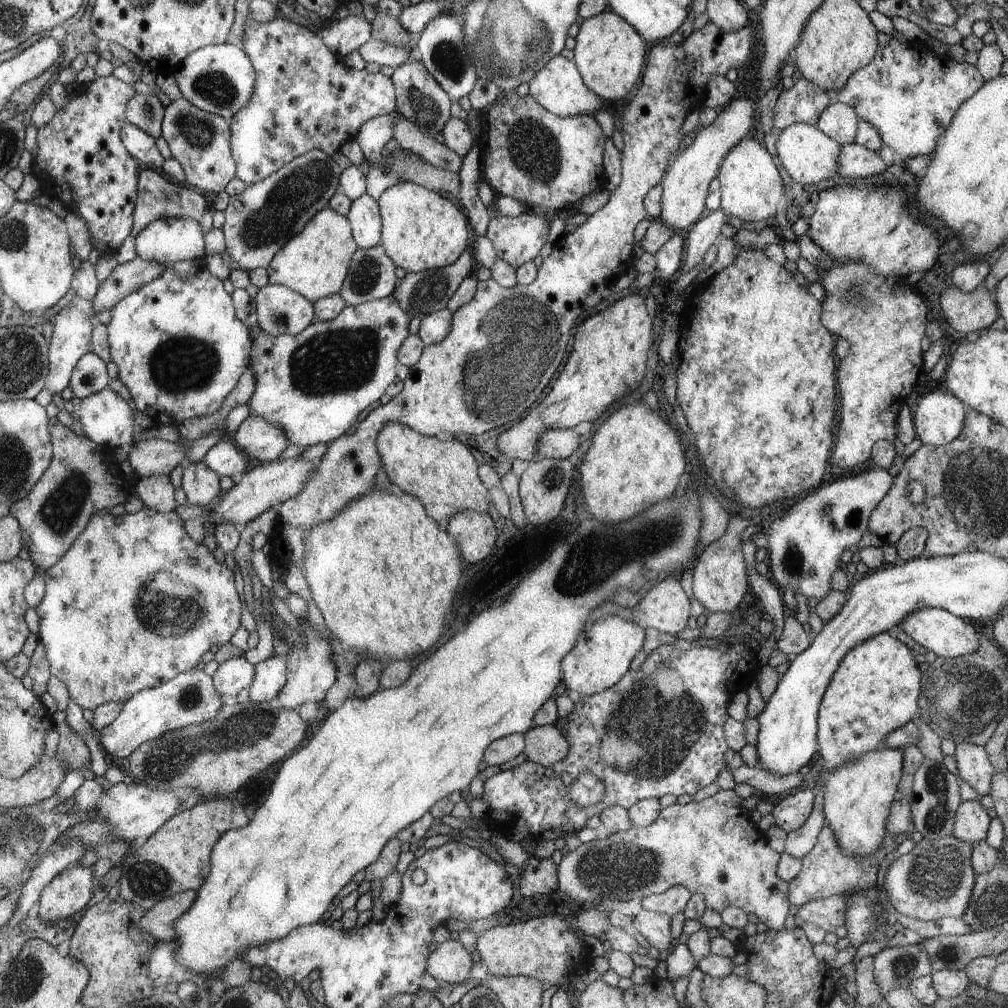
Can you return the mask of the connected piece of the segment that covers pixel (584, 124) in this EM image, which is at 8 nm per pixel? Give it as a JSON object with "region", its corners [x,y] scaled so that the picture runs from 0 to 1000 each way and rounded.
{"region":[[[505,89],[502,90],[502,97],[490,101],[482,112],[482,128],[478,130],[475,139],[479,152],[479,178],[492,193],[507,194],[521,201],[525,208],[536,205],[540,208],[558,208],[597,185],[597,153],[601,137],[587,115],[552,115],[551,112],[544,111],[526,92],[514,95],[512,90]]]}

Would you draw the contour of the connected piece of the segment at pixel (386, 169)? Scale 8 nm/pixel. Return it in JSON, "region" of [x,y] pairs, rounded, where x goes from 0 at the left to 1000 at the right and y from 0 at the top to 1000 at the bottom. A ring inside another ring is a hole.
{"region":[[[403,148],[393,149],[387,155],[381,156],[379,161],[368,164],[362,176],[364,179],[363,192],[366,192],[371,198],[375,198],[382,188],[385,188],[385,187],[398,180],[409,180],[413,183],[420,184],[421,187],[429,188],[431,190],[441,190],[449,195],[454,195],[456,190],[454,172],[442,171],[438,167],[431,167],[429,163],[425,163],[422,159],[417,159],[414,153]]]}

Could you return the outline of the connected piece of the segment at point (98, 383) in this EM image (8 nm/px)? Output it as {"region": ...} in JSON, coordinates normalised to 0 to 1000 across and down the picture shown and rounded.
{"region":[[[93,349],[83,351],[75,359],[68,379],[73,394],[83,397],[83,395],[87,395],[109,382],[110,375],[105,361],[106,359],[95,353]]]}

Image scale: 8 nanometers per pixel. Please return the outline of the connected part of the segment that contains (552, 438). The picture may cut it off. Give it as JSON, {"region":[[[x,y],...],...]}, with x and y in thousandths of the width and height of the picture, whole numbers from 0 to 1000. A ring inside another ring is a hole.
{"region":[[[543,427],[536,436],[535,448],[531,455],[563,455],[573,442],[575,433],[569,427]]]}

